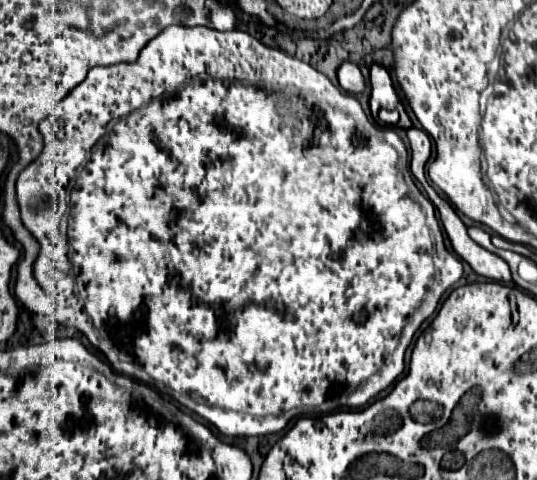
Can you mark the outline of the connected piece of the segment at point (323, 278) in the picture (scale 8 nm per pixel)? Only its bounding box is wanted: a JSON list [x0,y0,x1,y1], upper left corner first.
[16,25,462,437]

